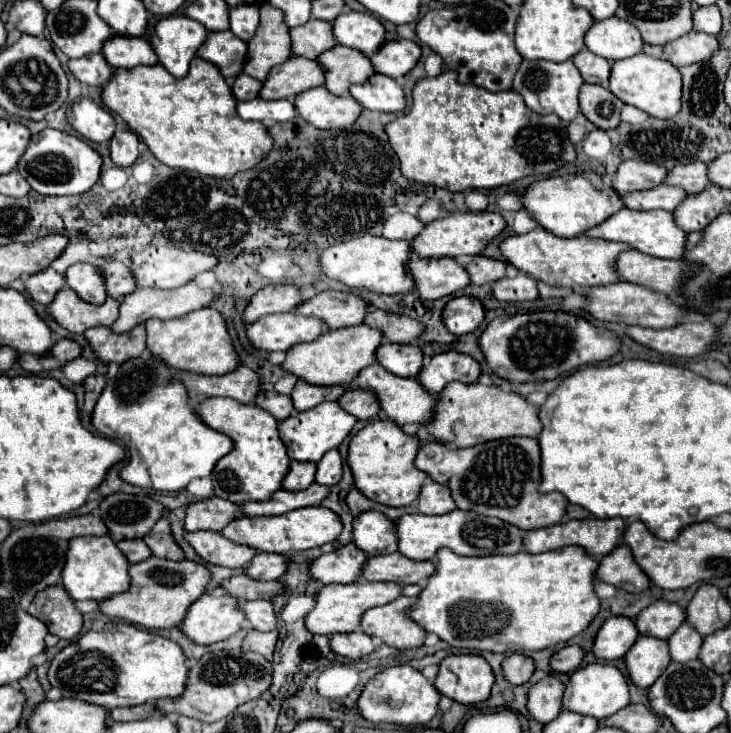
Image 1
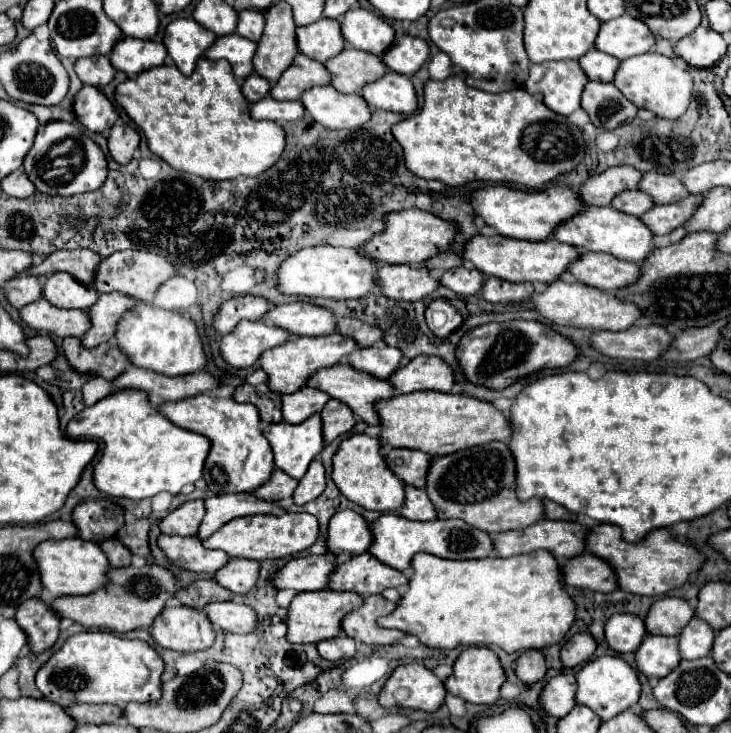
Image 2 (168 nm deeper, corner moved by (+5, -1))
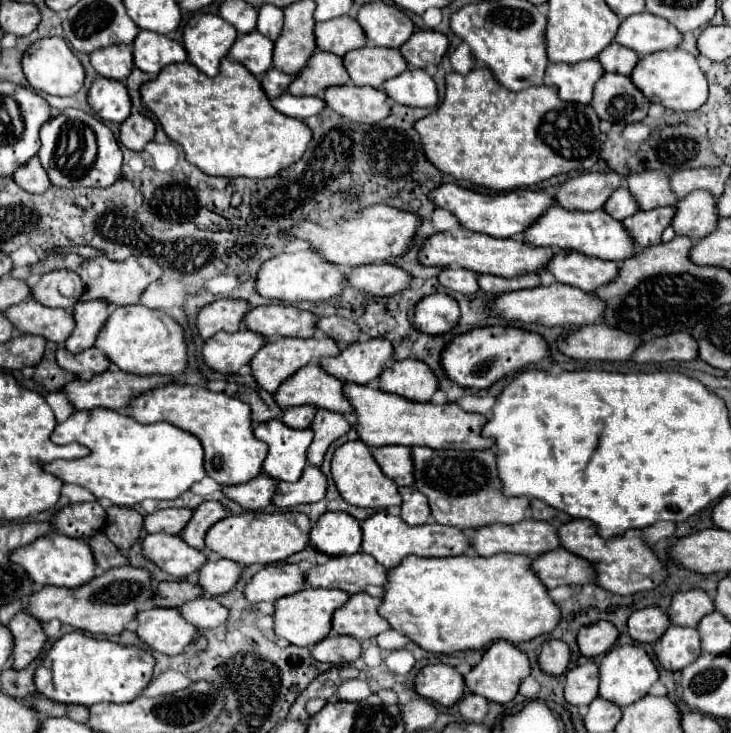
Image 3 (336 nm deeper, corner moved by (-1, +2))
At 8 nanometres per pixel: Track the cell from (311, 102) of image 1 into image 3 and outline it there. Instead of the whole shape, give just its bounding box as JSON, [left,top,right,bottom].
[324,85,390,123]

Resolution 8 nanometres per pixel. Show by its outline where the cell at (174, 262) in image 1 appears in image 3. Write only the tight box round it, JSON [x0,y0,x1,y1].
[78,255,162,305]

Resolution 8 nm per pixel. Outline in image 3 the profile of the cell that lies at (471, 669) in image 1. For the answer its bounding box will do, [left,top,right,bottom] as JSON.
[464,641,532,705]

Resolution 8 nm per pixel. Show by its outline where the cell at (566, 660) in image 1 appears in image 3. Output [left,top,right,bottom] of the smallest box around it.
[578,621,618,657]

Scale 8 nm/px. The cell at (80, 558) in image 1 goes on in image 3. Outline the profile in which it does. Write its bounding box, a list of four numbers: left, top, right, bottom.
[10,533,96,587]

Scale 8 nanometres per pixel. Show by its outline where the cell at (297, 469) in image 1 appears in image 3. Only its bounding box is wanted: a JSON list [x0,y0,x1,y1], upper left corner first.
[222,475,276,511]

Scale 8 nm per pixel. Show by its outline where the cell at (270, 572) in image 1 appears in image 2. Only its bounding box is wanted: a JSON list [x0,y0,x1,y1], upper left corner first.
[214,558,260,594]

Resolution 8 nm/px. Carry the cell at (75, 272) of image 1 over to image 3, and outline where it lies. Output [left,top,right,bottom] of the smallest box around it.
[30,269,84,307]

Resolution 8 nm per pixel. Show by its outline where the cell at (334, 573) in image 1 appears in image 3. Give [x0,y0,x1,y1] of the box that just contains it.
[244,563,304,605]

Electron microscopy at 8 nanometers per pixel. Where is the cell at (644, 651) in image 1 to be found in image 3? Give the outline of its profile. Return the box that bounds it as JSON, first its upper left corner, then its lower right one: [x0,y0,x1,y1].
[654,625,702,671]

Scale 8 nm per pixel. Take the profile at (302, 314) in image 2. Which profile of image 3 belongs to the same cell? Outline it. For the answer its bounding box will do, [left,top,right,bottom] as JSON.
[244,305,316,339]

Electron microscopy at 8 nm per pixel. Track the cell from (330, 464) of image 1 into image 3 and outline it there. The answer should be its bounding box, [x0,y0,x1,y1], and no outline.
[272,465,326,507]

